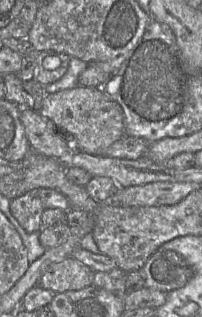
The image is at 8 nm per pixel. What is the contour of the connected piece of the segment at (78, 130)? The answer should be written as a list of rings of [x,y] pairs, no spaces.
[[[76,85],[73,88],[46,94],[39,113],[68,137],[76,151],[104,155],[107,148],[125,135],[121,106],[107,98],[102,88]]]

